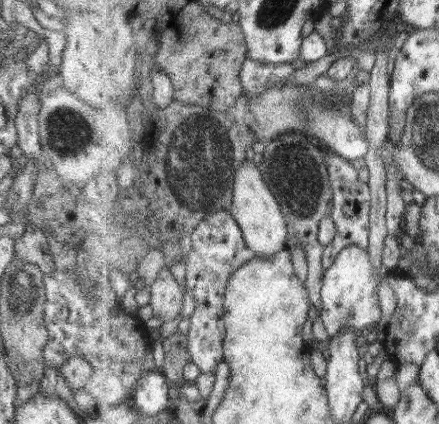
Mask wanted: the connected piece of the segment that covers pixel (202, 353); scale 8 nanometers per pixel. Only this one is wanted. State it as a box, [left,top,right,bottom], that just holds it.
[186,210,262,374]

